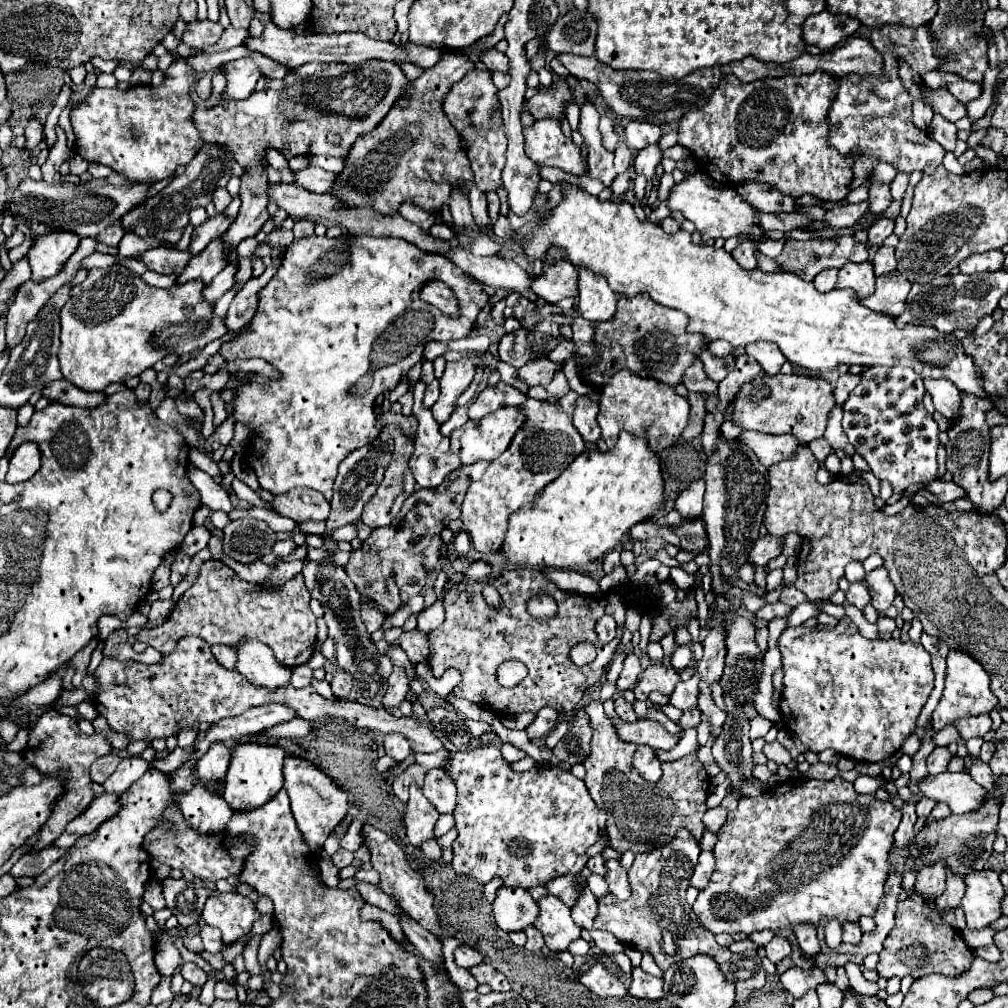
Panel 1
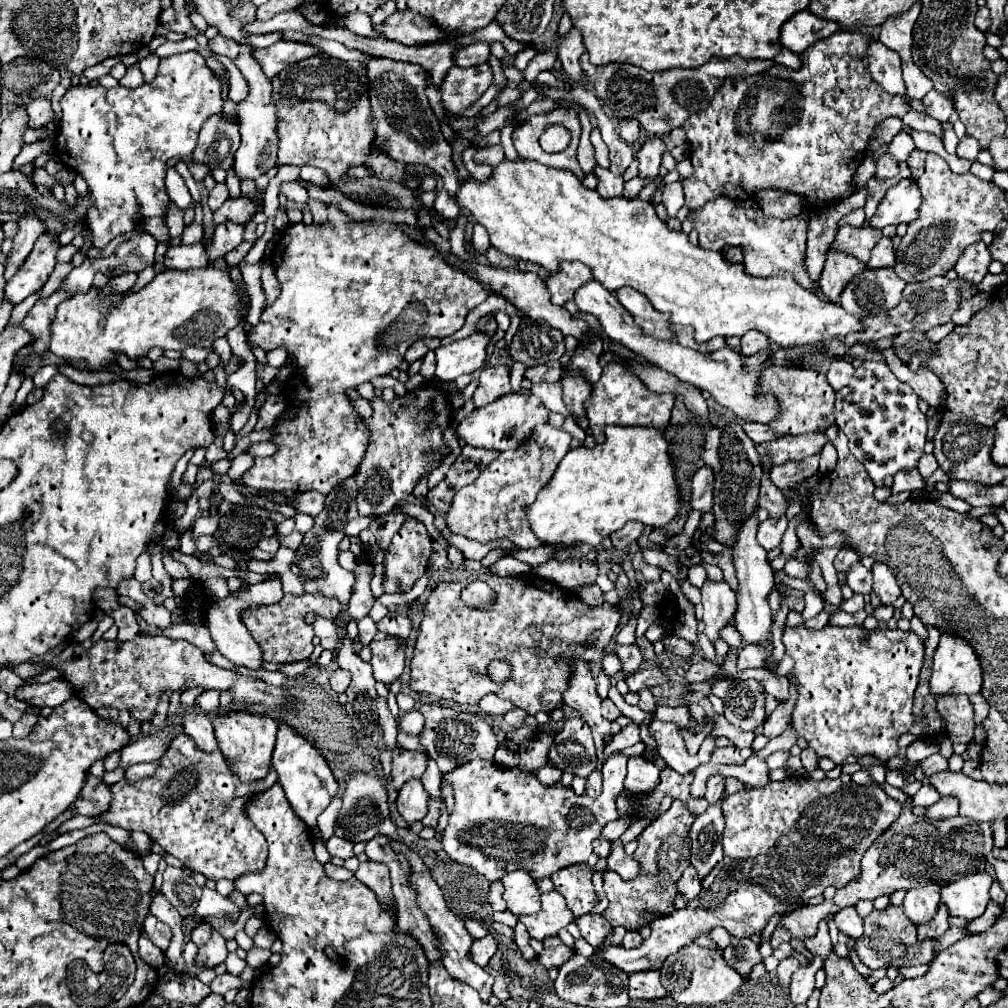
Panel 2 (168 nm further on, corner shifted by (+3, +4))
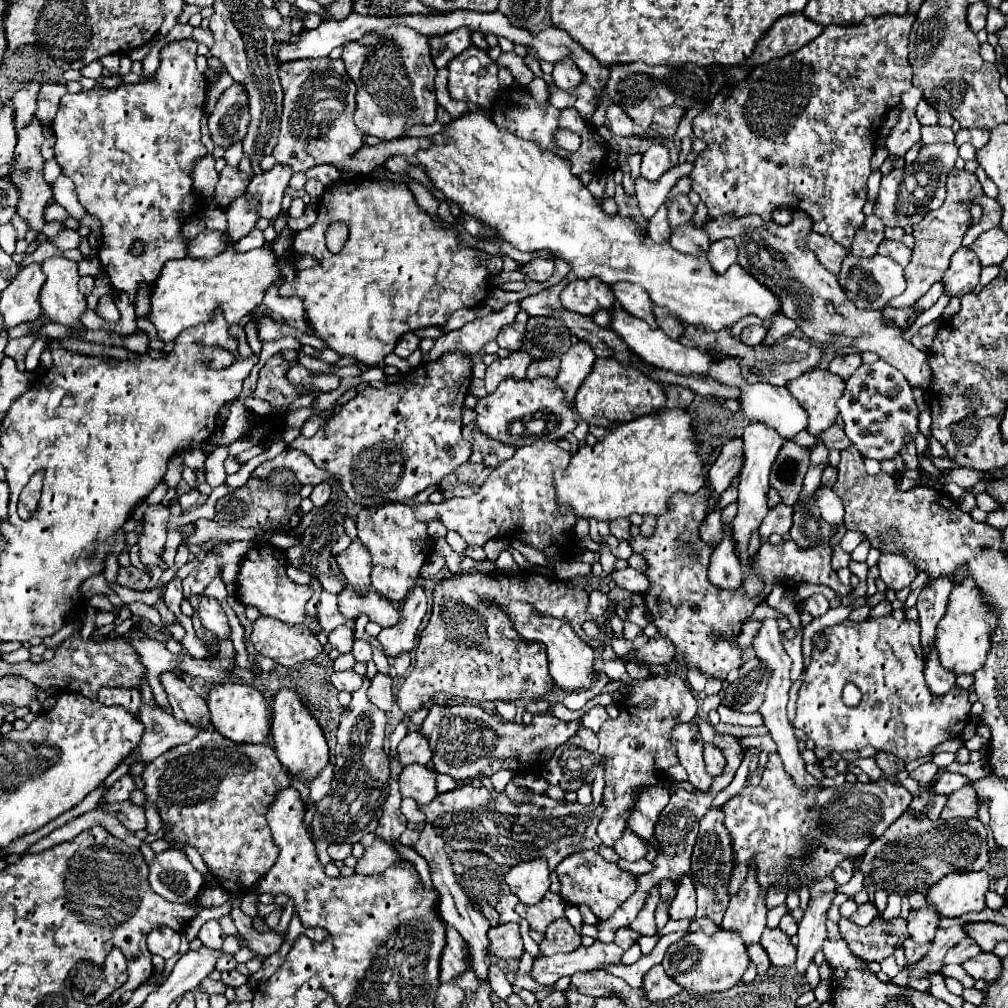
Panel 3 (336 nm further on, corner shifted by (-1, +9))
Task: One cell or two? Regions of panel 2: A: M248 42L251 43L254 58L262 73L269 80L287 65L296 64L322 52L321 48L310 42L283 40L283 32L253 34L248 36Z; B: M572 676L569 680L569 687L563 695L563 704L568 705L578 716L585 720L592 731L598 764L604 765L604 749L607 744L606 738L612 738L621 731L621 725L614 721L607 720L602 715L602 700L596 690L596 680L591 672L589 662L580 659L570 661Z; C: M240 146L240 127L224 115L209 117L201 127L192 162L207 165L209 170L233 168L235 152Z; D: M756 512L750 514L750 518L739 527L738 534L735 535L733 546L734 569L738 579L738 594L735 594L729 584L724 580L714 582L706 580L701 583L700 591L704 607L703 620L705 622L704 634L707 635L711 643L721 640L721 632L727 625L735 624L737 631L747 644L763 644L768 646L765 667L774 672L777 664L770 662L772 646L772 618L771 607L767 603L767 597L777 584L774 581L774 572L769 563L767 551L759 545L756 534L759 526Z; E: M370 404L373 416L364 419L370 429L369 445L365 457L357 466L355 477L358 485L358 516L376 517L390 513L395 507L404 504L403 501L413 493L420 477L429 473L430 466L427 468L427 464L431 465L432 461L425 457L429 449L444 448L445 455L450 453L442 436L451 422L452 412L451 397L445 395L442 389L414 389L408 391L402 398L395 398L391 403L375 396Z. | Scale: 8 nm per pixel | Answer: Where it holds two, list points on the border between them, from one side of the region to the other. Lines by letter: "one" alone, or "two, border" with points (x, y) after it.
A: two, border (282, 40), (278, 40), (266, 47), (259, 47), (253, 52)
B: one
C: one
D: two, border (736, 594), (736, 610), (733, 614), (734, 623)
E: one

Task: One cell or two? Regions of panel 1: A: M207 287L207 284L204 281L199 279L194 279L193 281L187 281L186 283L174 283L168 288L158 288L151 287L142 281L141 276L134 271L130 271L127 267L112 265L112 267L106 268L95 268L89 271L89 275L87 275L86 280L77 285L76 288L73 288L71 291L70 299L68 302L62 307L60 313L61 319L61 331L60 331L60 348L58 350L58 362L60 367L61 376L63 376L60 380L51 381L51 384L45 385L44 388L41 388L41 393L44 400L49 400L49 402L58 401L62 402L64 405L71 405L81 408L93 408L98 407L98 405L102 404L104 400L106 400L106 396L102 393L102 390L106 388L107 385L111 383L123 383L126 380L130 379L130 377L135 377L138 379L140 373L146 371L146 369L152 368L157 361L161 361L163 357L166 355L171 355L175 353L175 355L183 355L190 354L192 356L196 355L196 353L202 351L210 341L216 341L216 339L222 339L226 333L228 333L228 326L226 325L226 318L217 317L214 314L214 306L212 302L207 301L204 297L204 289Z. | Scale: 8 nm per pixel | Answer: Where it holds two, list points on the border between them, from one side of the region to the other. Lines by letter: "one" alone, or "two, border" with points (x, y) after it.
A: two, border (62, 378), (69, 380), (83, 390), (101, 392)

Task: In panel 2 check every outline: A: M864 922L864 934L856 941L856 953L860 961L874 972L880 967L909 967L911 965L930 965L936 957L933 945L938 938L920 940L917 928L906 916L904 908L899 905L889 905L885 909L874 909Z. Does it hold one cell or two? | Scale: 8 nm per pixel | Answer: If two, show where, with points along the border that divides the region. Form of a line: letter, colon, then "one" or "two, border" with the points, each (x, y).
A: one

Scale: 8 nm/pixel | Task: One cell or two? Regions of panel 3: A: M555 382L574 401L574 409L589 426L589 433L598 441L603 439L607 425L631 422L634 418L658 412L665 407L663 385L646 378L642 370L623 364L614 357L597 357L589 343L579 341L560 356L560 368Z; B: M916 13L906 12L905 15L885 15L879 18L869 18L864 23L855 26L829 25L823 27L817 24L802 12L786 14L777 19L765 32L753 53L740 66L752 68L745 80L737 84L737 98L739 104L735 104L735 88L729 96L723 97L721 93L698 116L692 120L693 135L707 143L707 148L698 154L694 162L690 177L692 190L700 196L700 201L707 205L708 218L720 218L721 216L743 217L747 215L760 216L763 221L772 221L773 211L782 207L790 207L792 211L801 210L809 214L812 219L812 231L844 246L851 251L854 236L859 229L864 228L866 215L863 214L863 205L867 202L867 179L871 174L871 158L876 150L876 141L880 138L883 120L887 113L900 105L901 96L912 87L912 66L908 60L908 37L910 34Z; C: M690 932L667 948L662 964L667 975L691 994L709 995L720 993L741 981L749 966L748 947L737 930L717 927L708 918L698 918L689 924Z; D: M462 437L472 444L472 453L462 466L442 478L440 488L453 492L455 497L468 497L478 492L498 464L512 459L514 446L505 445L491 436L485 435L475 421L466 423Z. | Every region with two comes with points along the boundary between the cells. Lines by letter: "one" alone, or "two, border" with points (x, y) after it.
A: two, border (597, 357), (592, 363), (591, 370), (576, 390), (574, 400)
B: two, border (823, 27), (813, 39), (799, 49), (760, 63), (752, 69)
C: two, border (718, 928), (710, 933), (699, 930), (690, 931)
D: one

